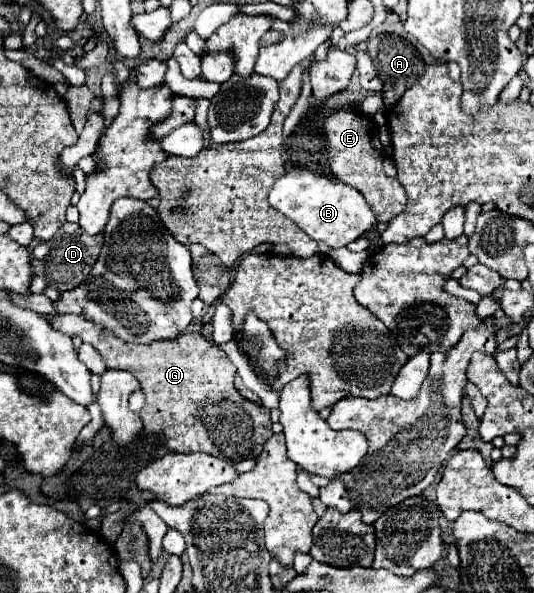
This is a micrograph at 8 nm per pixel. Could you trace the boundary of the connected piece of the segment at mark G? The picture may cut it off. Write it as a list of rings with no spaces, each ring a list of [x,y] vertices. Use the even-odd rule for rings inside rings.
[[[50,314],[46,318],[54,330],[72,338],[80,336],[82,342],[98,348],[108,368],[128,370],[138,378],[146,396],[146,406],[140,410],[144,434],[164,436],[170,452],[208,452],[228,460],[244,460],[260,456],[266,440],[272,438],[270,412],[246,400],[234,388],[236,366],[200,332],[184,332],[174,340],[132,346],[118,342],[118,338],[110,334],[100,334],[98,326],[92,326],[92,322],[80,316]]]

